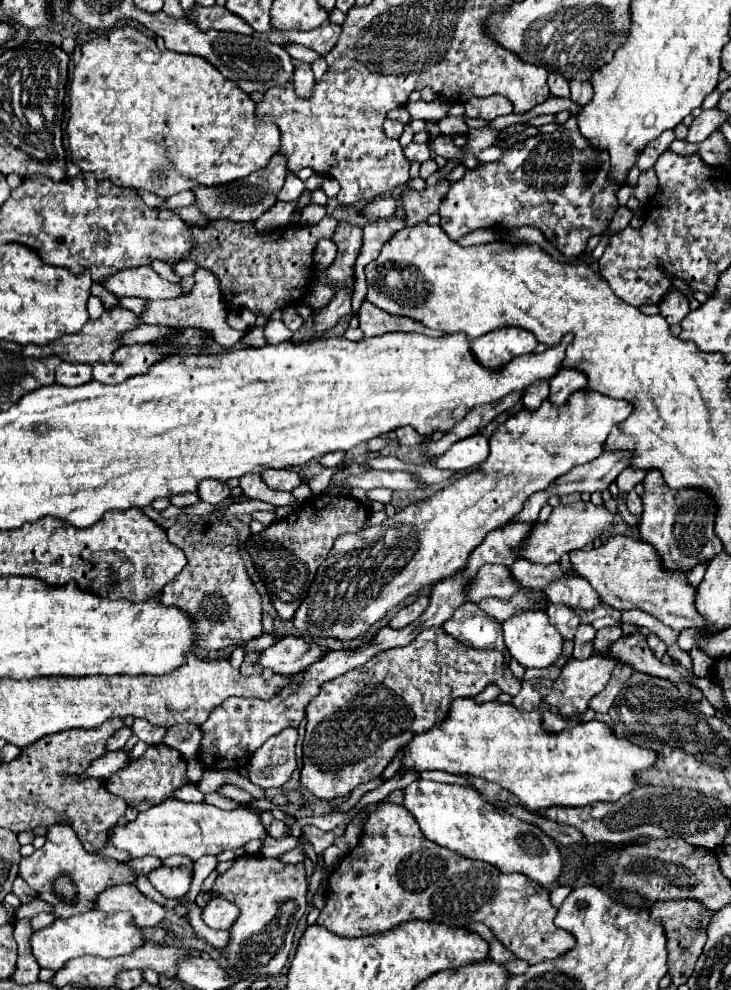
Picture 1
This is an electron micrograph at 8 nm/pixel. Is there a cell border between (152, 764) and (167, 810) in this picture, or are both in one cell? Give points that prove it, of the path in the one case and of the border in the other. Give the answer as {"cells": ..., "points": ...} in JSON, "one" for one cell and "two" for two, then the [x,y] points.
{"cells":"two","points":[[140,812],[147,811],[148,809],[151,809],[152,807],[159,805],[160,803],[162,803],[162,801],[165,801],[167,798],[173,797]]}

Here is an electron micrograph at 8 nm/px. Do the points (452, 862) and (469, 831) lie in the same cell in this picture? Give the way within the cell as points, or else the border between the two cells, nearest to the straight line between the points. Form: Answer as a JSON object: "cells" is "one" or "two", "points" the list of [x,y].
{"cells":"two","points":[[423,834],[430,841],[446,847],[446,849],[456,851],[456,853],[468,857],[468,859],[484,861],[484,863],[489,863],[495,867]]}

